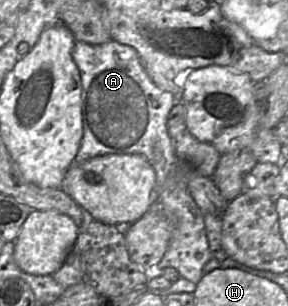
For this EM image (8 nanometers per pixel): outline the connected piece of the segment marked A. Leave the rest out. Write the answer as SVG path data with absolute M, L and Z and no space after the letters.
M110 40L106 43L98 44L98 45L90 45L85 42L76 41L74 44L74 48L72 50L72 59L75 62L80 72L81 85L82 85L82 124L83 124L83 136L82 136L79 150L74 159L74 165L81 164L97 156L103 156L103 155L108 155L108 154L141 154L143 155L147 159L147 161L150 163L152 168L154 169L154 172L156 175L155 185L158 189L159 195L155 196L154 201L159 202L159 205L157 205L157 207L160 207L161 210L173 222L173 232L172 232L172 236L169 242L168 249L165 252L165 255L163 256L163 258L161 259L158 265L145 270L147 280L152 279L153 277L157 275L161 275L161 270L163 268L173 267L179 272L181 277L197 284L202 278L202 276L204 275L203 268L205 264L212 258L212 256L211 256L211 251L210 251L206 229L205 229L204 214L202 213L202 211L200 210L200 208L198 207L198 205L196 204L195 200L192 198L188 190L188 186L186 185L186 182L185 182L185 176L182 170L181 162L175 154L174 142L169 136L169 133L167 130L168 114L178 99L176 99L176 97L170 92L166 92L160 89L151 80L151 78L149 77L149 75L144 69L144 66L139 58L138 53L136 52L134 48L128 45L120 44L114 40Z

